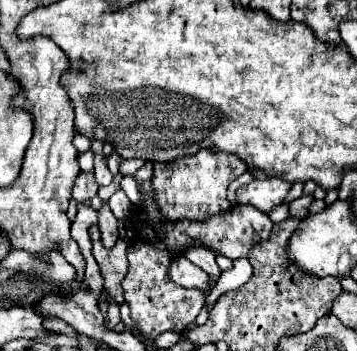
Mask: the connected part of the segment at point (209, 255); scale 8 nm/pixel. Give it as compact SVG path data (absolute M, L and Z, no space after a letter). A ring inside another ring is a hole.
M199 247L187 249L184 252L184 256L209 275L211 279L211 288L213 288L222 272L216 263L215 253L203 247Z

